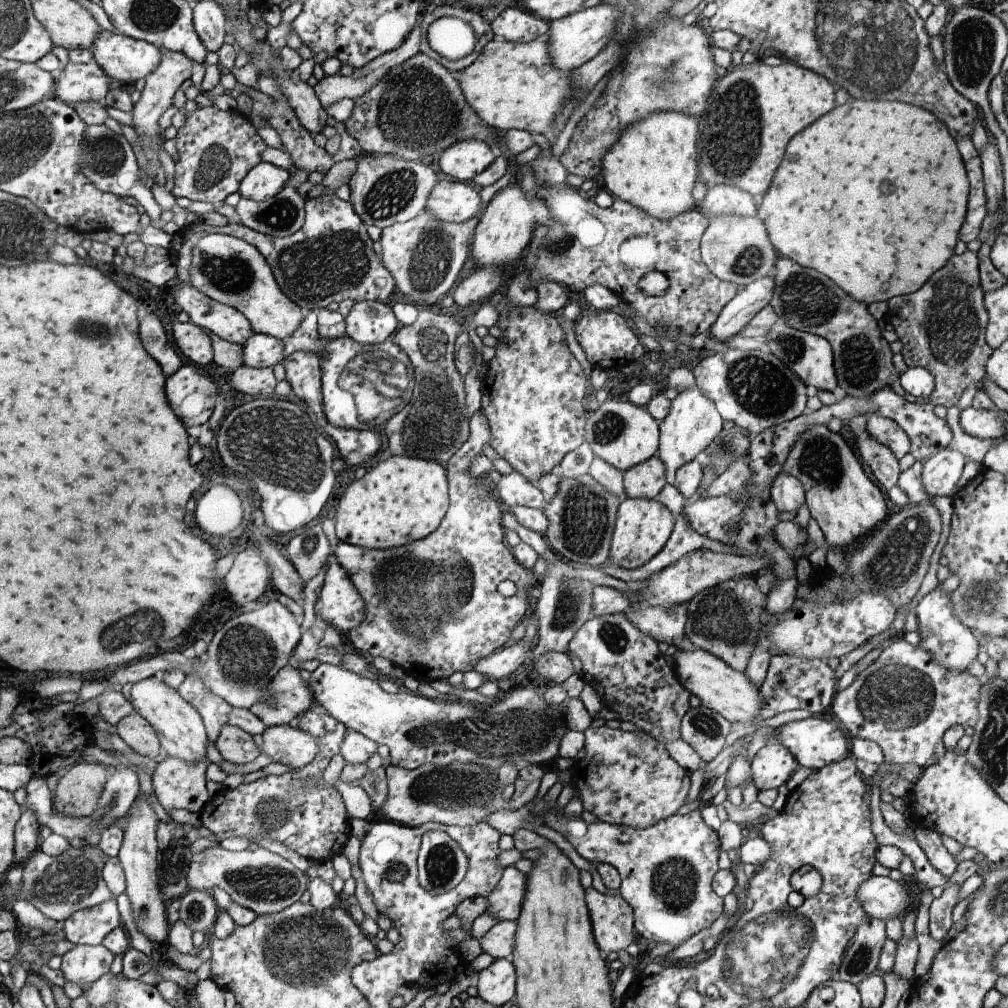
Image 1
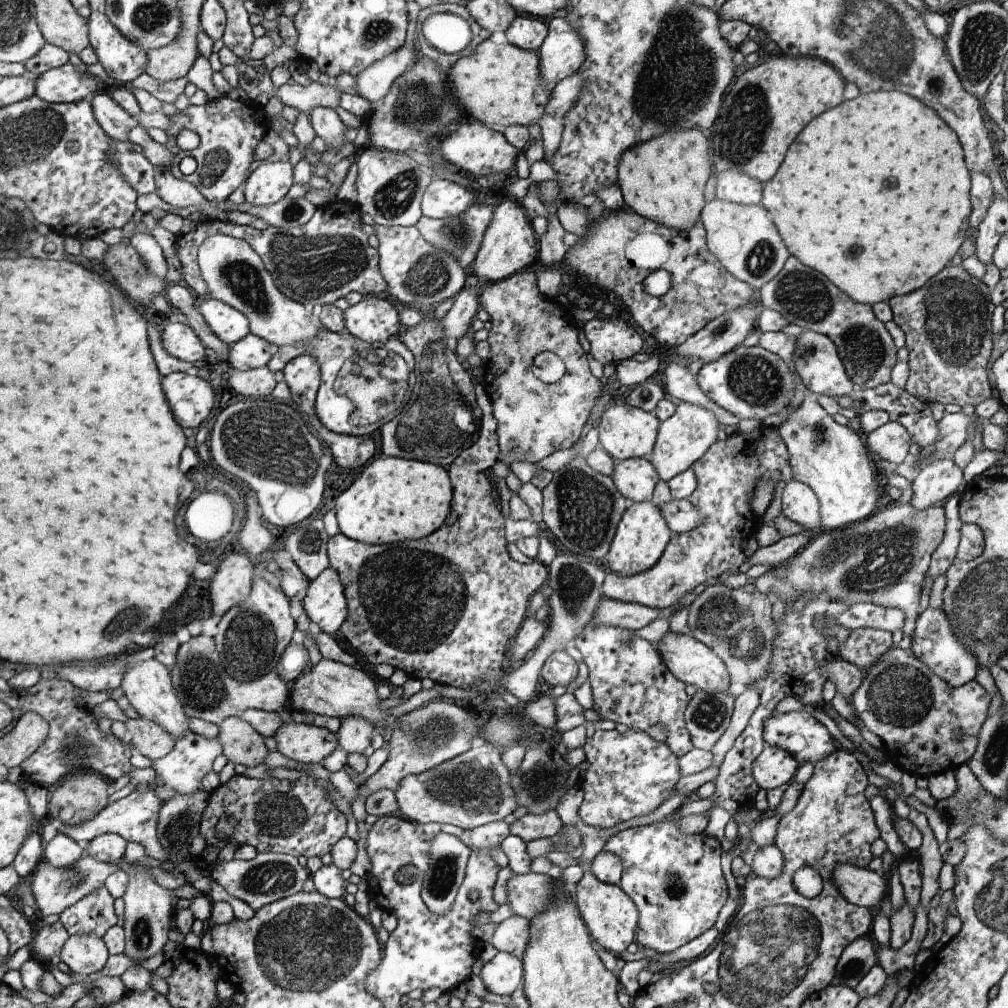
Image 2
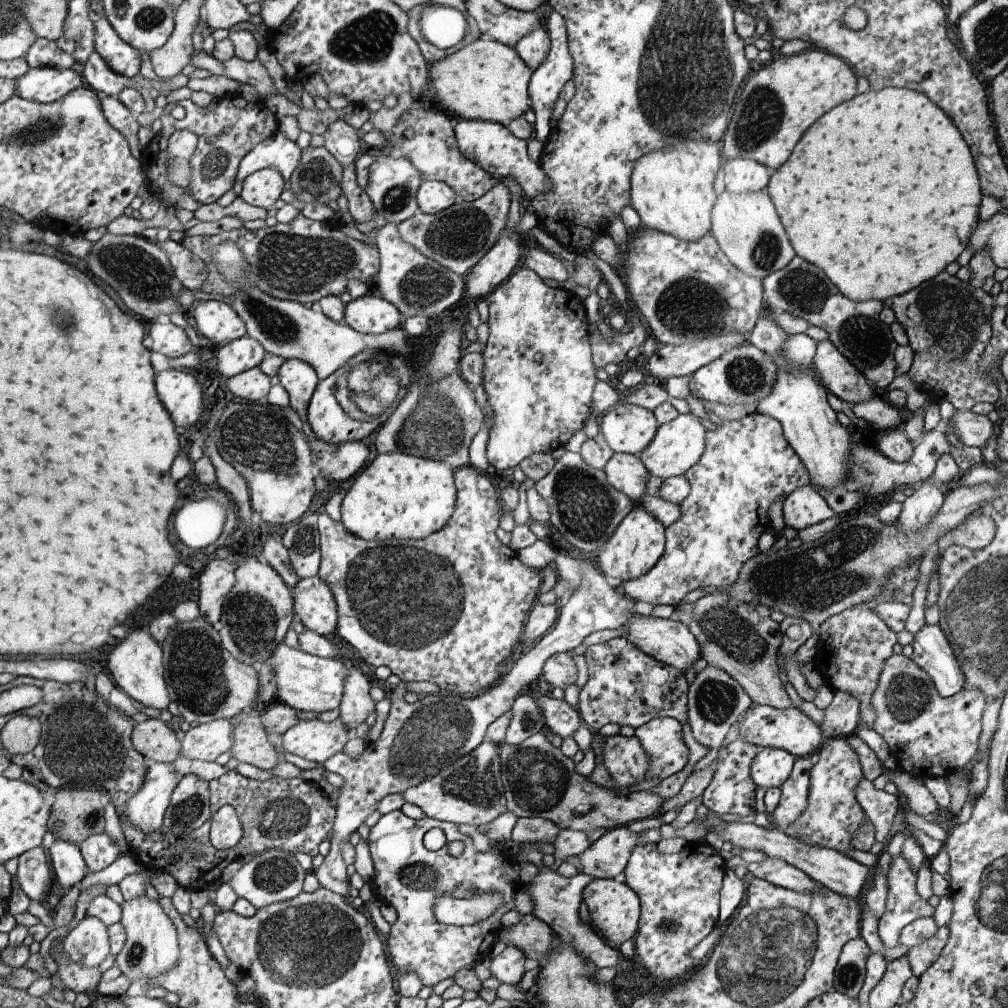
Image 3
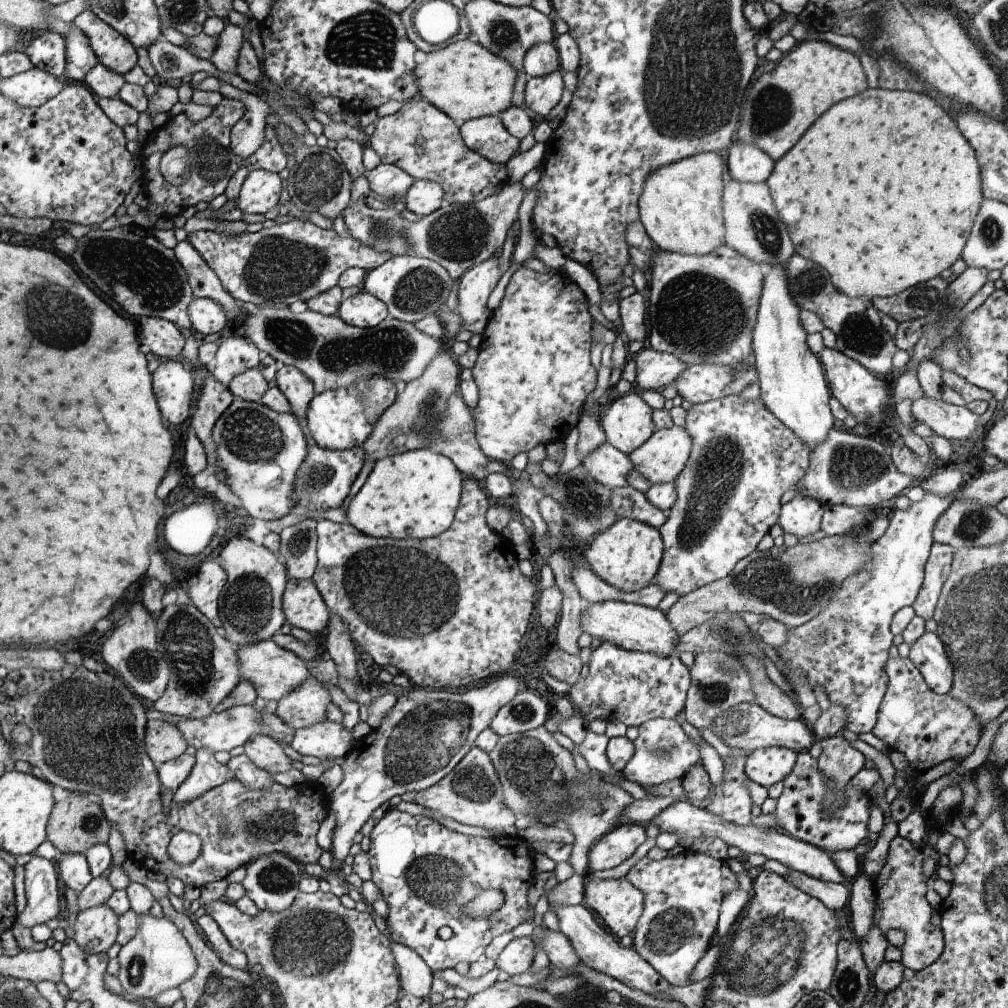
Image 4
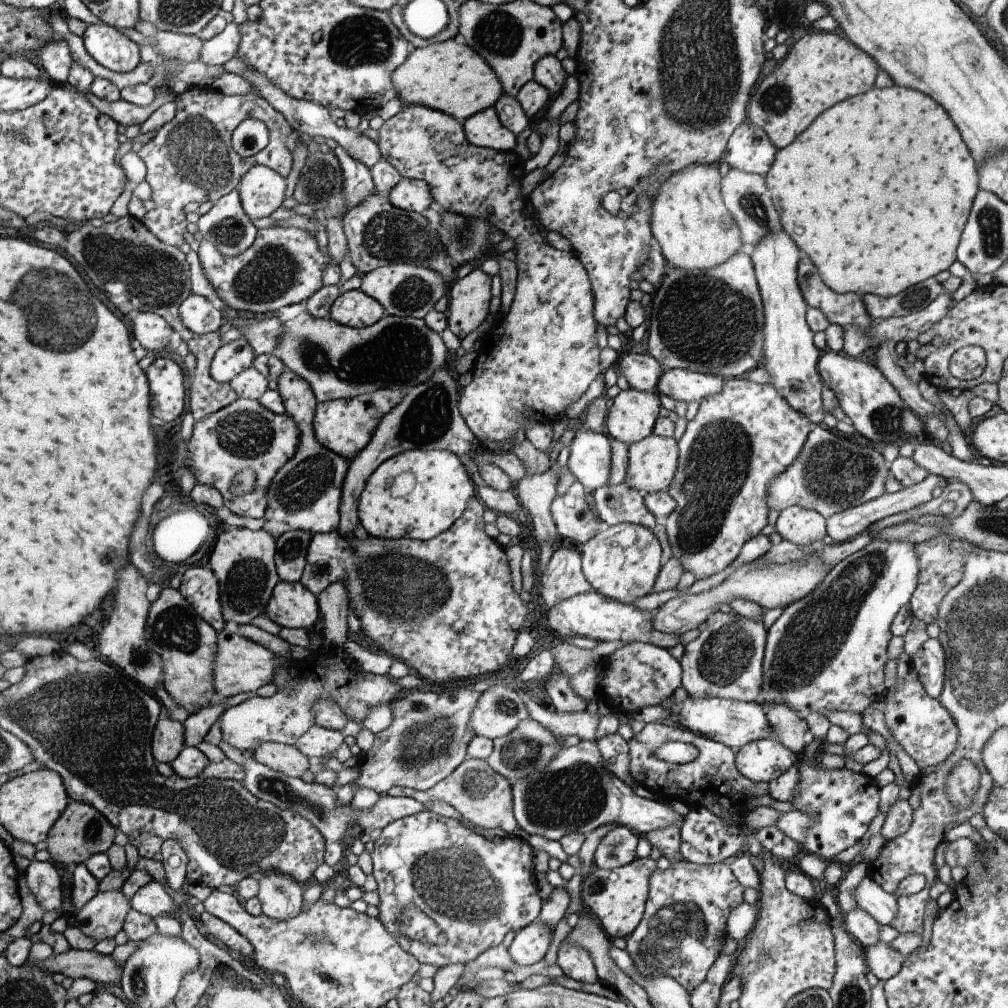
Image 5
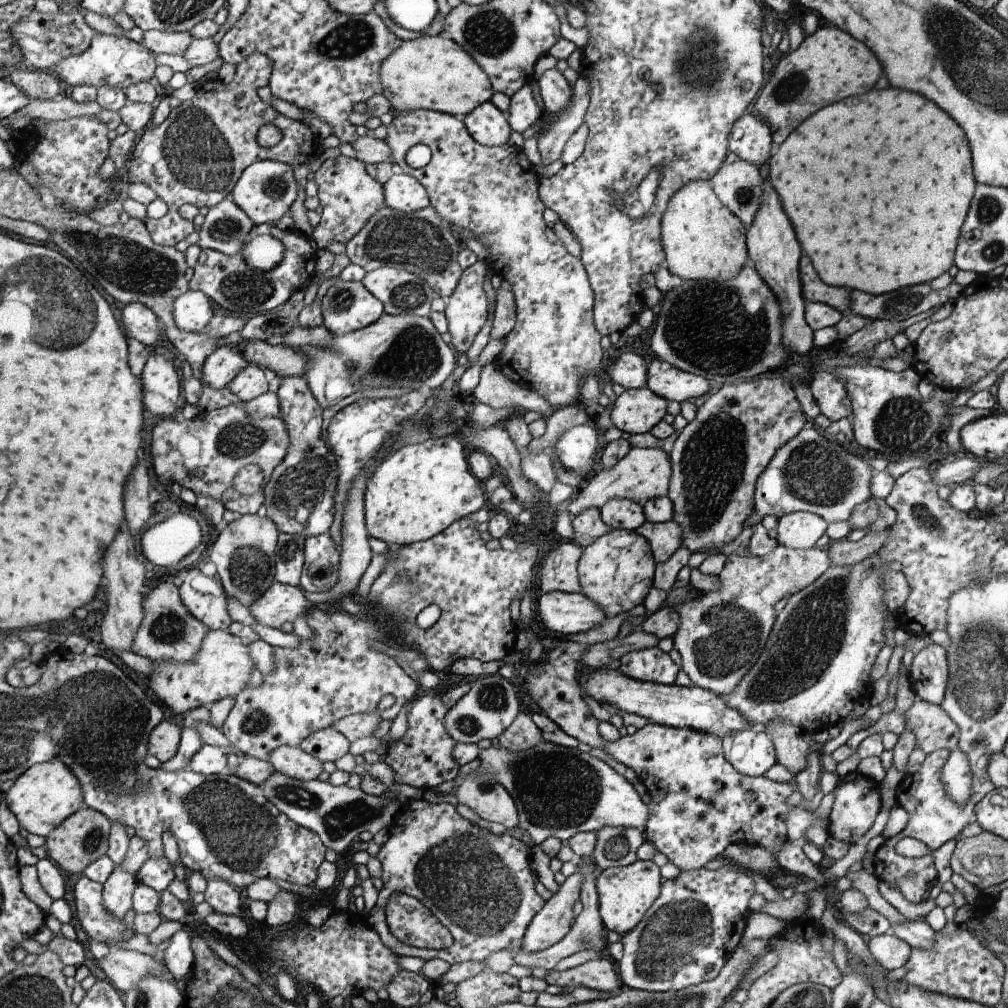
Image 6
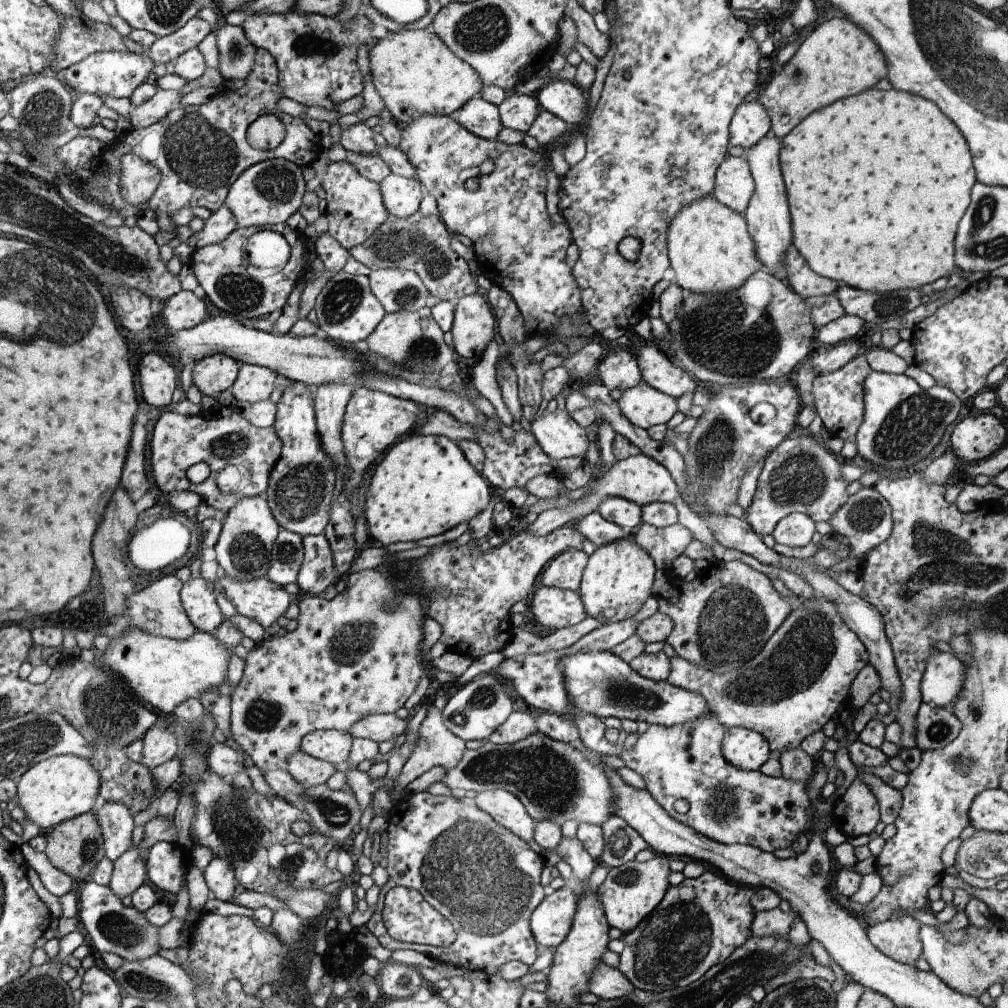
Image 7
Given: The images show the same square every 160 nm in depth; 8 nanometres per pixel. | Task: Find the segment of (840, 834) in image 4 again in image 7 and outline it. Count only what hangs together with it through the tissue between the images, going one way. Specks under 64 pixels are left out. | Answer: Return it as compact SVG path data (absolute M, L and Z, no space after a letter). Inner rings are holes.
M857 778L838 797L831 811L832 827L841 833L843 839L870 835L881 821L876 796L868 784Z

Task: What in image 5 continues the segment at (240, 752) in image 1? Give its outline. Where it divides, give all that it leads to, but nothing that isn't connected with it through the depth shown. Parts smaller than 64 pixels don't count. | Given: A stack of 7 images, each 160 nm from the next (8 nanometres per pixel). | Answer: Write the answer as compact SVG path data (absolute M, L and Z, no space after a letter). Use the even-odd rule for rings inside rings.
M263 743L254 752L254 758L275 771L289 777L300 777L308 770L310 759L296 746L284 743Z

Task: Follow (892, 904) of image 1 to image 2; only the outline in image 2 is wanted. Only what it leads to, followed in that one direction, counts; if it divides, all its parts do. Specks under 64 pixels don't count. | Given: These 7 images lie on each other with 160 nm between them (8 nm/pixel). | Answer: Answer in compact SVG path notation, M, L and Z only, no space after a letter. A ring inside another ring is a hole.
M840 863L833 868L833 881L840 894L859 907L875 912L888 896L888 882L867 867Z

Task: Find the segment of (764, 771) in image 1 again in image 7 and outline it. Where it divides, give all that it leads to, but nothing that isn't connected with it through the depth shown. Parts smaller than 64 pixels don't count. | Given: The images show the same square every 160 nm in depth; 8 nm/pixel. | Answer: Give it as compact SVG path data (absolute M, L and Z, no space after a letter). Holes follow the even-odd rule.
M743 727L726 728L721 748L728 763L746 771L759 771L770 758L764 736Z

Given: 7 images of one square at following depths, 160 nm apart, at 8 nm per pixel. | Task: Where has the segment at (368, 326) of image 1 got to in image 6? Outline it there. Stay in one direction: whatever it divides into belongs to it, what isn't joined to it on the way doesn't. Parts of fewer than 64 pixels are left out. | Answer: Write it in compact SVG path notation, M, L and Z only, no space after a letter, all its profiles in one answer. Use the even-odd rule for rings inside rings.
M338 277L321 300L323 325L334 335L345 335L366 329L378 321L384 312L386 309L383 302L368 290L362 281L344 281Z

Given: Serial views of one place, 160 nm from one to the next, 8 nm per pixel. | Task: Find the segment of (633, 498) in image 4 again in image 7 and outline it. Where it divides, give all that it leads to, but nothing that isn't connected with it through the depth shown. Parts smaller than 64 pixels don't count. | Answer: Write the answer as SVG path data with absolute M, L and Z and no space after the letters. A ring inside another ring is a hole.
M616 496L604 498L604 502L600 502L597 512L604 520L616 524L625 531L642 524L641 507L624 498L616 498Z

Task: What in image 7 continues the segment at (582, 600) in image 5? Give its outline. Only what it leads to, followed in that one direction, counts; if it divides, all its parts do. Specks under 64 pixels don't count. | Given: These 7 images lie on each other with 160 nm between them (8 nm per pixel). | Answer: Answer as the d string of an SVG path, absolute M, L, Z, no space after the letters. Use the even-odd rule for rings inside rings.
M540 586L528 605L534 620L550 631L576 626L588 616L579 593L556 587Z

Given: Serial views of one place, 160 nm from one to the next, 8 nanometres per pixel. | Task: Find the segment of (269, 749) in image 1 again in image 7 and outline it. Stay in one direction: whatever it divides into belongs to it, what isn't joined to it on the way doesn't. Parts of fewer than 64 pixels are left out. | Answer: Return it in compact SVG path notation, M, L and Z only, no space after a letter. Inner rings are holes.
M318 729L303 739L301 751L332 764L344 762L350 754L352 735L338 729Z

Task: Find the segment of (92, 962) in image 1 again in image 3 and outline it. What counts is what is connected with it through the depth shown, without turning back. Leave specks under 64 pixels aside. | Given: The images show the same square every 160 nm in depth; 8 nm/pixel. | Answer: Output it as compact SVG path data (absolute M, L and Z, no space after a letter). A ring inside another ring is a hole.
M86 915L61 942L64 952L72 962L98 968L111 954L108 929L99 918Z

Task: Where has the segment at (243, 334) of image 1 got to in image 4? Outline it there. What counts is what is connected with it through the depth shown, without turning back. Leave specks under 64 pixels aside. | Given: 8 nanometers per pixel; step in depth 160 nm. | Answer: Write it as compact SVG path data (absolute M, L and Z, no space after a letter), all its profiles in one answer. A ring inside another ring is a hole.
M195 297L188 312L192 328L200 334L214 334L226 326L226 311L212 299Z

